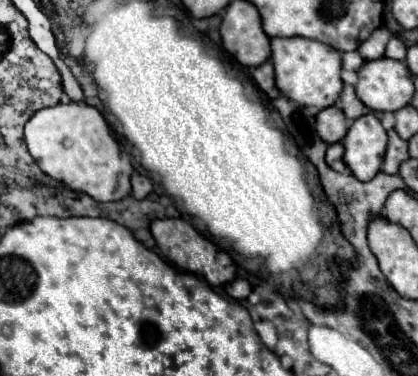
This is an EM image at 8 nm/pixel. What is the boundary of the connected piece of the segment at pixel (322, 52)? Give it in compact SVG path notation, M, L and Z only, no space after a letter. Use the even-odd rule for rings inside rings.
M290 37L290 39L272 39L272 63L276 69L276 83L282 95L304 105L326 109L332 107L342 93L342 55L326 43L314 39Z

